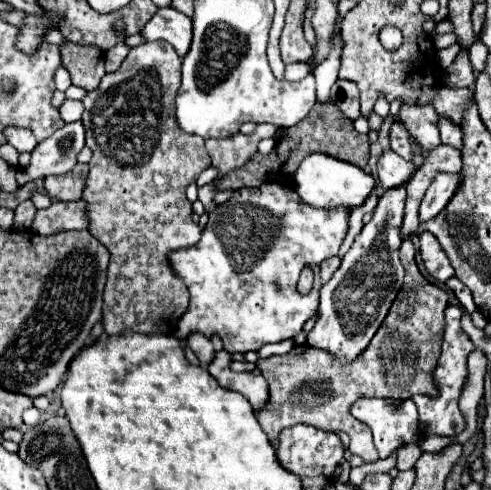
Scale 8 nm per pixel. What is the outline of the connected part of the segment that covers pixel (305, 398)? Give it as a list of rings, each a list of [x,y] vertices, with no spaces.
[[[404,239],[400,247],[400,261],[406,269],[404,287],[392,303],[382,327],[372,337],[372,343],[354,359],[354,363],[340,363],[340,359],[328,355],[328,351],[318,351],[308,345],[296,345],[286,355],[272,355],[256,361],[270,391],[268,405],[264,405],[264,411],[256,411],[256,419],[272,445],[276,445],[282,429],[306,423],[324,431],[348,433],[350,453],[360,455],[366,463],[374,463],[378,461],[378,455],[372,443],[372,433],[368,426],[348,415],[352,403],[360,397],[410,399],[418,393],[436,395],[434,383],[430,383],[430,371],[440,357],[448,295],[442,287],[432,285],[422,277],[414,255],[412,241]]]

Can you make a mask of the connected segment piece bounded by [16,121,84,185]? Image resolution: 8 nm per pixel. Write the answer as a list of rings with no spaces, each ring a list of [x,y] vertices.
[[[74,121],[54,131],[48,139],[40,141],[32,151],[28,167],[16,167],[16,181],[24,185],[34,179],[46,179],[50,175],[66,175],[78,163],[78,153],[84,147],[82,121]]]

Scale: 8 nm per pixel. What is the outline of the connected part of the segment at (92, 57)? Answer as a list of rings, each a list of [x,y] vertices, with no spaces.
[[[64,41],[60,45],[62,51],[62,63],[68,69],[72,83],[78,87],[84,87],[86,91],[92,91],[98,87],[100,79],[104,77],[104,53],[100,53],[94,47],[84,47],[72,41]]]

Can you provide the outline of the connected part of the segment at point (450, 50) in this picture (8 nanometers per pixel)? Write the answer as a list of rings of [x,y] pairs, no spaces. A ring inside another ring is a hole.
[[[455,43],[446,49],[437,52],[438,64],[442,69],[446,69],[456,58],[456,55],[460,51],[459,43]]]

